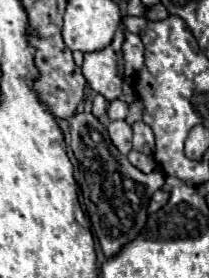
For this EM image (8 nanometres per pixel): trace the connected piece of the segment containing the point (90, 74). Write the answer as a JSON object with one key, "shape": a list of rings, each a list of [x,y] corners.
{"shape":[[[119,25],[113,41],[93,53],[83,55],[83,77],[91,85],[93,91],[101,93],[107,101],[113,101],[121,95],[121,85],[123,85],[123,75],[117,69],[117,61],[121,61],[121,45],[125,39],[125,27]]]}

